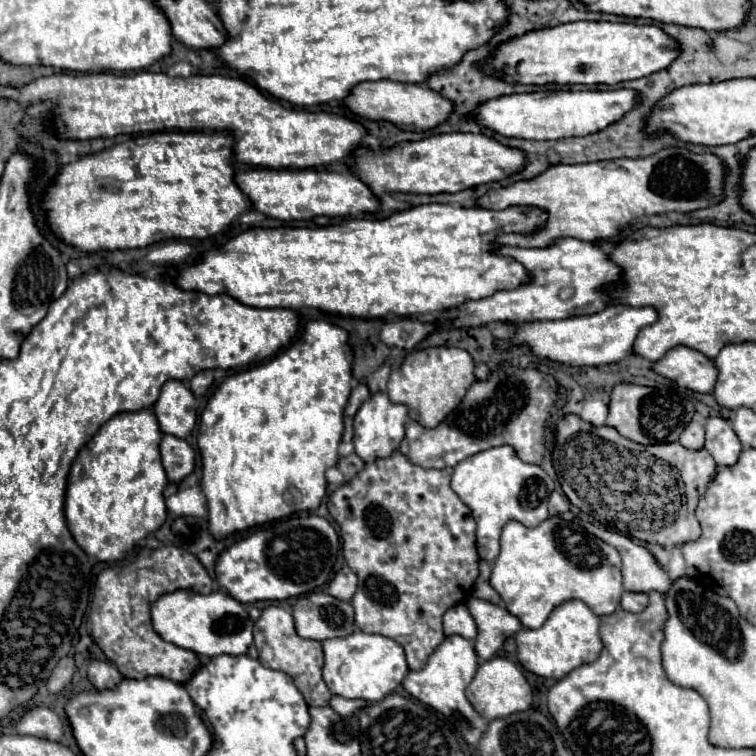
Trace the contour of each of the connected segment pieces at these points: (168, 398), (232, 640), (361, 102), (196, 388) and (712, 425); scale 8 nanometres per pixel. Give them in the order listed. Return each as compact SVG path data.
M170 380L162 386L160 398L154 404L154 414L158 418L162 434L186 438L198 418L196 398L184 382Z
M176 590L174 594L166 594L152 606L152 624L166 642L210 658L220 654L246 654L250 644L254 642L252 618L242 608L242 604L230 598L230 594L226 592L194 594L190 590Z
M378 80L378 82L360 82L356 84L350 94L344 98L344 106L364 118L364 120L386 120L392 122L400 130L410 132L422 132L438 126L442 120L448 118L452 112L450 100L442 98L438 92L430 90L428 86L420 84L402 84L402 82L390 82L390 80Z
M210 370L200 372L200 374L196 374L196 376L190 380L190 390L192 390L196 396L204 396L204 394L208 394L212 382L214 382L214 378L212 378L212 372L210 372Z
M726 418L706 420L706 446L704 446L718 466L732 466L738 460L742 444Z

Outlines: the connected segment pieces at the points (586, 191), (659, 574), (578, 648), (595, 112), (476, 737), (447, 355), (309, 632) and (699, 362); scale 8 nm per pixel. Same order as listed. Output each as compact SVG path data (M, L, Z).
M664 148L650 158L620 158L592 164L552 164L530 180L488 190L476 200L480 208L534 206L548 212L544 228L532 234L500 234L496 244L542 248L556 238L594 242L620 232L632 218L668 212L692 212L722 200L724 166L714 154L692 154L686 148Z
M575 519L586 532L596 534L604 542L612 544L622 558L622 576L624 576L624 588L634 592L662 592L666 594L672 588L672 578L668 572L660 566L656 556L642 544L636 544L632 538L618 534L615 530L608 529L604 525L596 526L590 522Z
M570 600L560 604L546 624L538 630L522 628L516 634L518 644L518 662L542 678L560 680L574 668L594 662L602 652L602 640L598 632L600 618L580 600Z
M586 90L586 92L532 92L508 94L486 100L470 114L474 122L506 138L558 140L568 136L586 136L606 128L622 118L636 102L634 90Z
M448 636L438 650L428 658L426 666L418 672L408 672L402 686L404 690L414 696L416 700L420 700L422 704L434 708L436 712L444 714L450 722L458 722L458 732L462 734L462 738L466 740L466 744L470 744L474 750L478 746L478 742L482 740L482 736L488 730L488 722L486 718L482 718L472 704L466 698L466 686L474 680L478 670L478 656L474 652L474 644L462 636Z
M424 348L406 356L400 370L394 370L388 380L388 396L408 408L412 420L426 428L436 428L452 410L458 408L466 390L476 382L474 360L460 348Z
M326 592L300 596L292 614L300 638L324 642L330 638L346 638L356 630L352 604Z
M686 346L672 348L662 360L654 364L654 370L668 380L674 380L678 386L700 394L712 394L718 376L714 360Z

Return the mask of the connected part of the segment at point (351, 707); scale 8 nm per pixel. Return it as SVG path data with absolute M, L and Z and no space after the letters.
M334 696L330 700L330 706L342 716L350 716L356 710L362 710L366 706L366 702L364 700L348 700L348 698L342 698L342 696Z

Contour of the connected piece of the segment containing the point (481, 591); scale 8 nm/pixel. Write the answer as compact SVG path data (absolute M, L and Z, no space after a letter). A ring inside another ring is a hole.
M482 560L482 562L480 562L478 582L474 582L474 596L476 596L476 598L482 598L482 600L488 600L488 602L494 602L494 604L502 604L500 594L490 586L490 574L492 574L490 562Z

